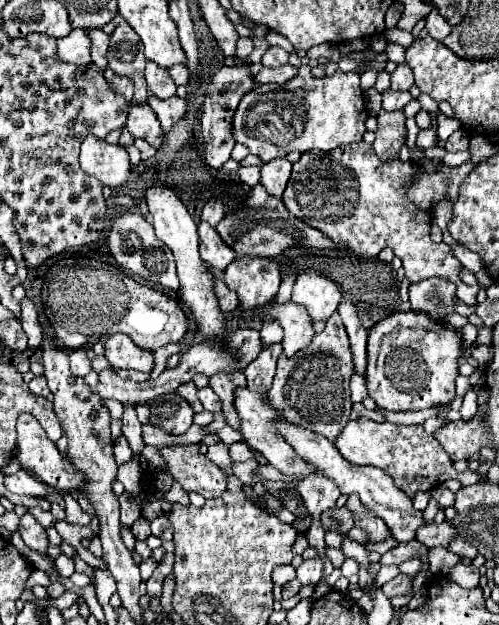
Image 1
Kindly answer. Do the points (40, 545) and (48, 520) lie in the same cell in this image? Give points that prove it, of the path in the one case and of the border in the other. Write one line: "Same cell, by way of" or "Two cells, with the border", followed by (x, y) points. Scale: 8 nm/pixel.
Two cells, with the border (28, 513), (31, 513), (35, 520), (46, 529)

